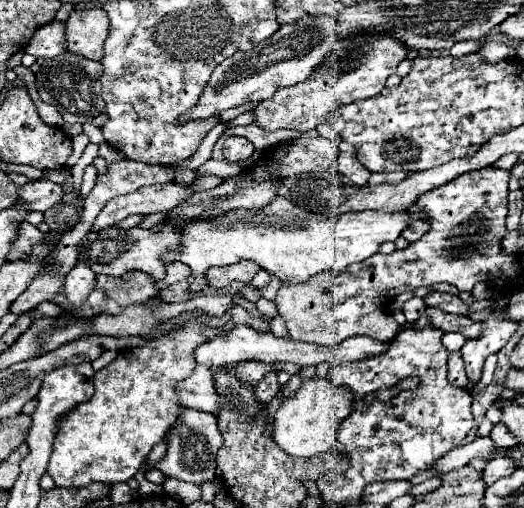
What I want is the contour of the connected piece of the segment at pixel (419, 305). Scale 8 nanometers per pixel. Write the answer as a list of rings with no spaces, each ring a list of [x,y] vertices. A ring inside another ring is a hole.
[[[411,298],[411,300],[407,300],[405,304],[403,304],[403,314],[405,314],[405,318],[407,318],[407,322],[409,324],[413,324],[421,314],[423,314],[423,310],[425,310],[427,306],[425,306],[425,302],[421,302],[421,298]]]

